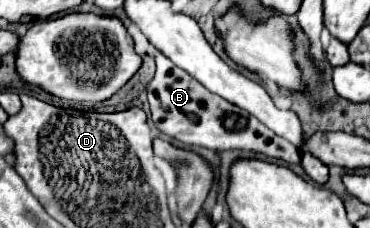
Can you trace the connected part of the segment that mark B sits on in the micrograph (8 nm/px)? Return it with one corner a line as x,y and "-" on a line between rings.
154,51
154,59
156,59
156,75
148,85
148,103
152,111
152,121
160,131
164,131
170,137
176,137
178,141
202,145
216,151
242,149
262,153
270,159
282,159
286,163
302,161
302,155
298,157
298,147
294,147
280,135
274,135
274,131
264,127
264,123
260,123
248,111
204,89
204,85
192,79
184,69
176,67
160,51

